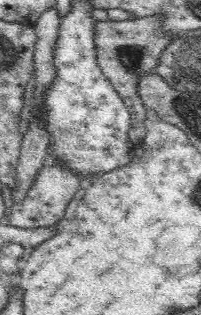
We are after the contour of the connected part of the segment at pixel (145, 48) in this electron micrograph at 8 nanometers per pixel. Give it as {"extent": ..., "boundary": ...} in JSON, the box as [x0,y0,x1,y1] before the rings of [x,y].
{"extent":[94,17,170,143],"boundary":[[[144,17],[123,21],[98,21],[94,24],[95,46],[98,52],[98,64],[109,78],[116,92],[123,98],[131,112],[132,128],[129,137],[134,143],[143,143],[146,106],[137,92],[137,82],[143,74],[153,73],[163,65],[162,54],[170,46],[170,35],[160,32],[162,17]]]}

